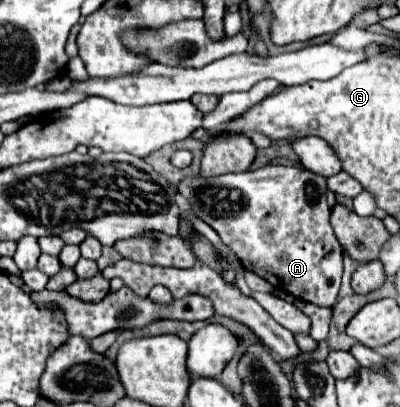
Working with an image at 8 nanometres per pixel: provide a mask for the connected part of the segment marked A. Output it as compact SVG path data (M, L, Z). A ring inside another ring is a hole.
M265 165L257 171L227 173L219 177L189 177L181 181L181 193L191 203L199 219L211 225L219 237L239 255L247 271L257 273L273 287L281 287L289 295L315 305L333 307L337 301L341 275L343 275L343 249L329 225L325 177L303 167Z

